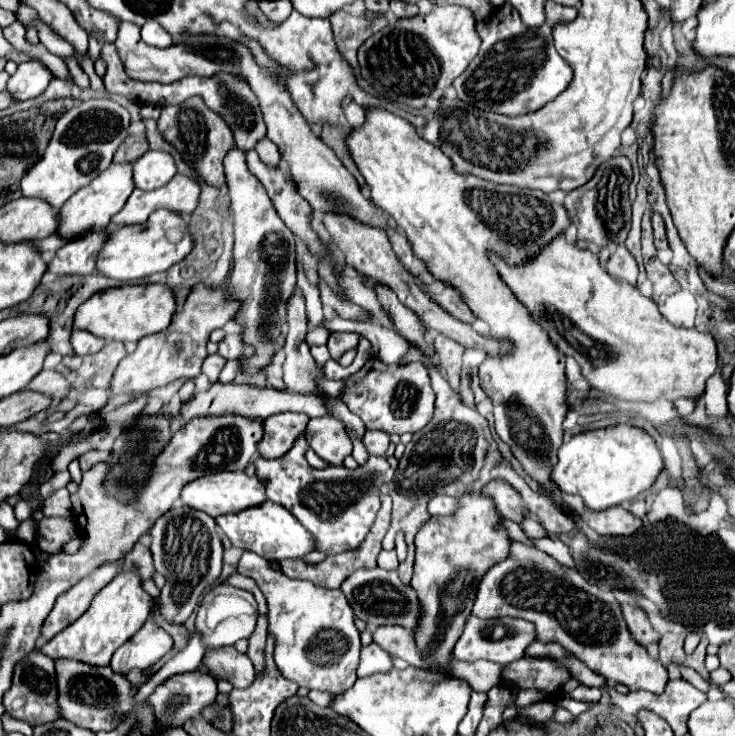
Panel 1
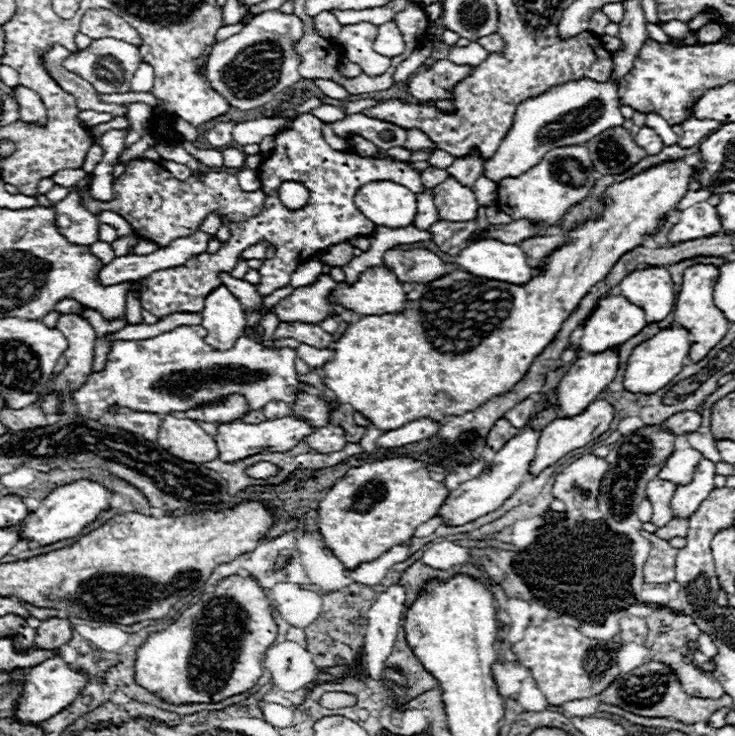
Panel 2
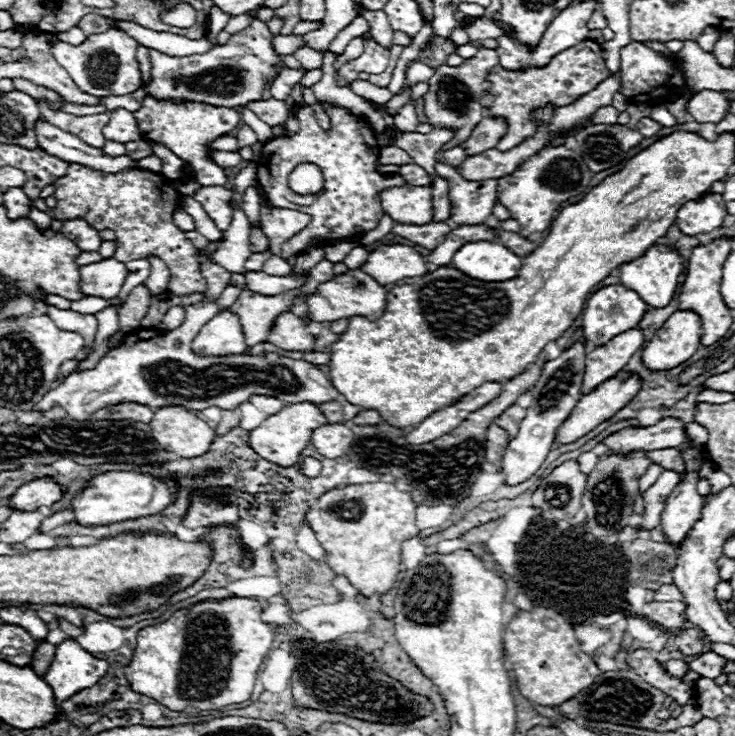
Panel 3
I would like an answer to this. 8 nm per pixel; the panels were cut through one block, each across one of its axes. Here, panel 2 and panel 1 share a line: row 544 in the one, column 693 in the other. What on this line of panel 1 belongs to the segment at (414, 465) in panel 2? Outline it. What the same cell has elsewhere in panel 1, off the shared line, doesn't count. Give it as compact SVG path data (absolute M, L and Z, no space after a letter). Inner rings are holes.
M564 234L554 238L542 254L530 260L524 266L508 266L502 258L494 256L502 280L510 286L516 298L528 308L530 316L550 332L554 344L566 354L572 356L582 368L582 376L594 386L620 400L638 400L654 402L658 398L678 400L678 398L698 398L704 392L706 380L718 368L716 342L712 334L702 334L696 328L684 330L674 328L660 312L658 306L642 296L634 286L616 282L608 272L598 264L598 258L576 244L568 244Z

